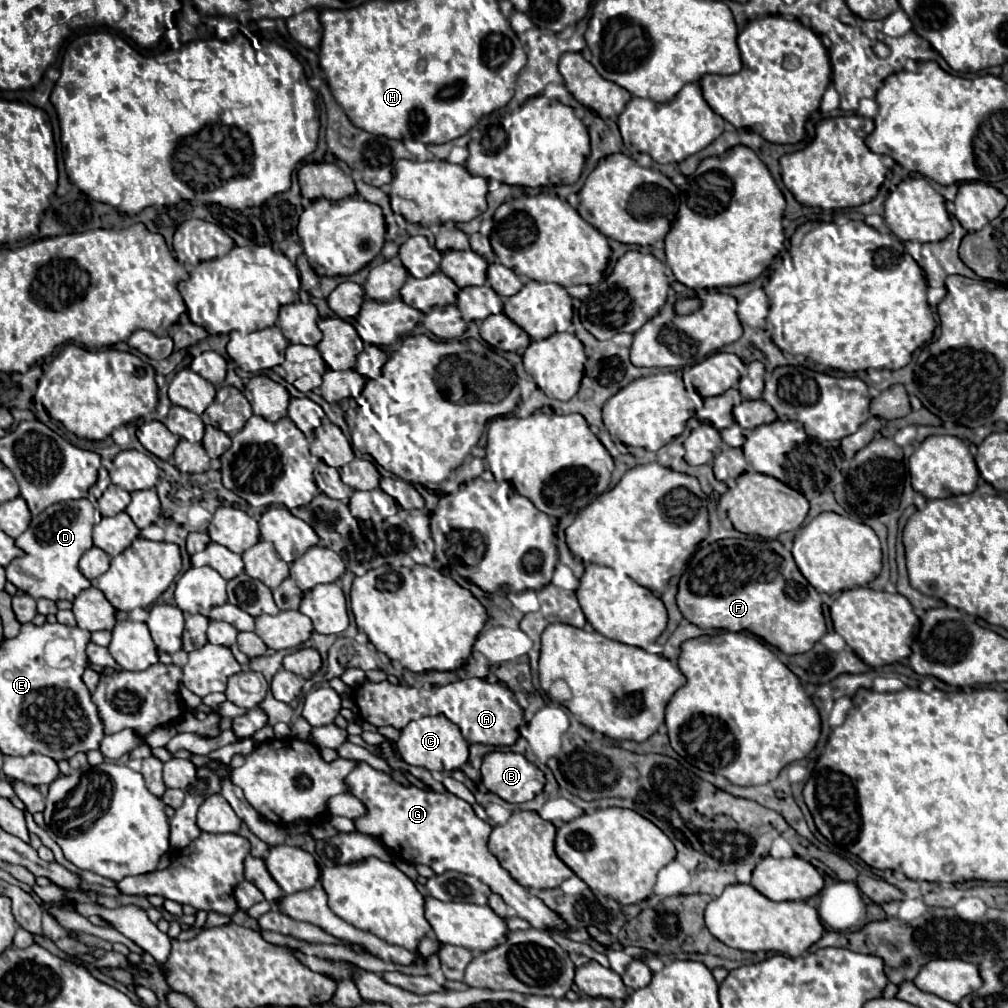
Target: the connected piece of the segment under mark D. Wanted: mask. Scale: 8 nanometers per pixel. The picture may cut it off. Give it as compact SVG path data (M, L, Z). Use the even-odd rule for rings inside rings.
M77 499L51 505L49 509L33 517L29 529L17 537L17 547L21 547L27 555L9 563L9 567L5 569L7 579L33 599L47 597L51 601L73 601L83 589L91 585L89 579L81 575L77 563L81 555L93 547L93 511L95 509L87 499Z

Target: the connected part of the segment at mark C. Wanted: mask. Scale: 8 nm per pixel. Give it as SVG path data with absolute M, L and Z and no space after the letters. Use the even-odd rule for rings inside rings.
M445 715L411 721L405 729L401 729L397 747L407 765L425 767L429 771L453 771L459 769L469 759L469 743L463 739L459 727L451 723Z

